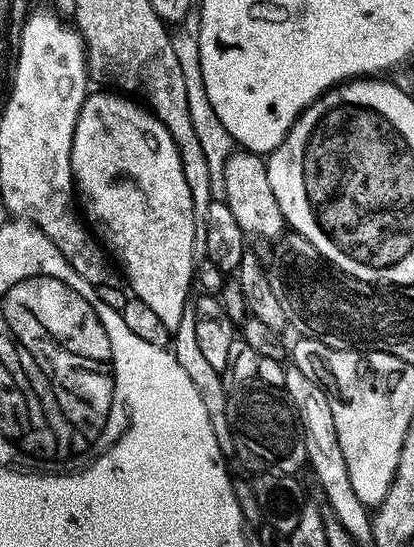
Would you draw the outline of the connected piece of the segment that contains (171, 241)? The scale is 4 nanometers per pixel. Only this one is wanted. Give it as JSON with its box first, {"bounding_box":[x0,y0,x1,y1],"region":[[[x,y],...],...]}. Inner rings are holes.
{"bounding_box":[72,92,200,332],"region":[[[94,92],[87,97],[76,124],[72,144],[76,194],[93,233],[120,263],[125,281],[126,278],[130,281],[133,297],[148,304],[148,308],[160,316],[164,328],[173,332],[180,328],[188,313],[186,304],[190,300],[190,289],[196,286],[194,249],[200,246],[200,222],[194,216],[194,201],[184,177],[184,164],[176,140],[145,105],[118,92],[102,93],[106,94]]]}

